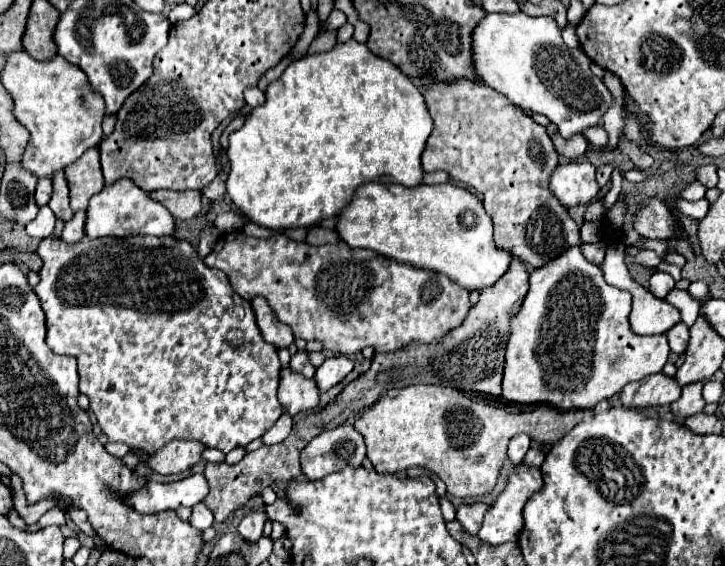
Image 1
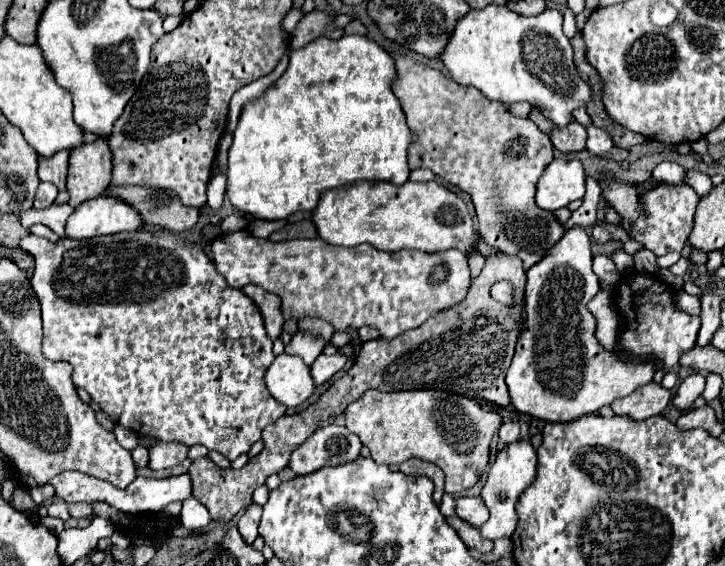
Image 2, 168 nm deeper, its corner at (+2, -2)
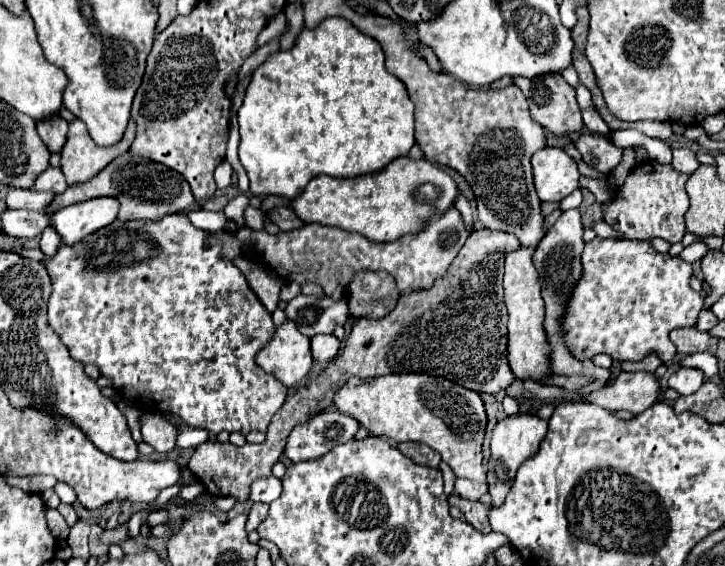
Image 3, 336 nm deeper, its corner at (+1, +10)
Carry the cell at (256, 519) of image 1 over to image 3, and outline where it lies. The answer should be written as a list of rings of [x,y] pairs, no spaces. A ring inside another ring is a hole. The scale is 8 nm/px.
[[[262,502],[252,504],[252,510],[250,510],[250,514],[248,514],[248,522],[246,522],[246,530],[248,530],[248,532],[256,530],[258,524],[260,524],[266,516],[268,516],[268,504],[262,504]]]

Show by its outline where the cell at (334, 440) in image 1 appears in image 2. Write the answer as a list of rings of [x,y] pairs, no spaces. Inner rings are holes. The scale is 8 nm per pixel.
[[[345,426],[319,428],[309,440],[295,448],[289,468],[295,474],[311,474],[323,466],[337,466],[355,460],[361,450],[361,440]]]

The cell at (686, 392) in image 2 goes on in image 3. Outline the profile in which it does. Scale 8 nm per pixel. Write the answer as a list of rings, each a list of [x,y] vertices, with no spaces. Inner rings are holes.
[[[680,368],[668,378],[668,386],[678,394],[694,394],[704,382],[704,372],[698,368]]]

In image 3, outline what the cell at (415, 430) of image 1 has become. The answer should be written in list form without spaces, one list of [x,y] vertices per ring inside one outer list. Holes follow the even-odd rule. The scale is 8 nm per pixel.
[[[386,374],[366,380],[354,376],[336,392],[334,404],[366,426],[372,436],[386,436],[392,442],[424,442],[440,452],[458,478],[486,480],[482,468],[486,412],[480,394],[474,390],[428,374]]]

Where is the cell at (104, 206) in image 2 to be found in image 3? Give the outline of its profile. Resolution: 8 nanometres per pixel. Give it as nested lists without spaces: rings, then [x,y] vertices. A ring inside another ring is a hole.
[[[94,198],[54,212],[50,216],[50,226],[60,234],[66,246],[74,246],[92,232],[114,222],[116,214],[118,202],[114,198]]]

